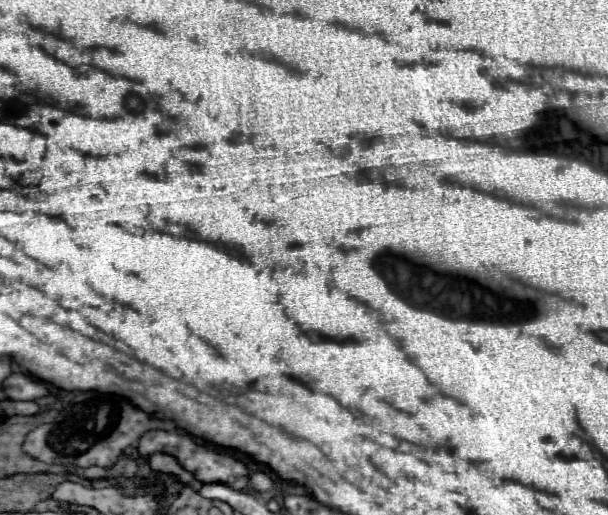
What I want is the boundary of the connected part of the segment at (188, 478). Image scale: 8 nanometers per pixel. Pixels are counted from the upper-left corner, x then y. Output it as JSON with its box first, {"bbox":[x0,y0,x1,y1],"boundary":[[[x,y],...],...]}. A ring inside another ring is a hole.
{"bbox":[150,452,202,490],"boundary":[[[156,452],[156,454],[152,454],[150,456],[150,466],[154,468],[154,470],[160,470],[160,472],[168,472],[168,474],[176,474],[182,482],[186,482],[186,484],[190,484],[192,488],[196,488],[196,490],[200,490],[202,488],[202,482],[200,480],[196,480],[194,478],[194,474],[192,472],[188,472],[174,456],[170,456],[170,454],[162,454],[162,452]]]}

